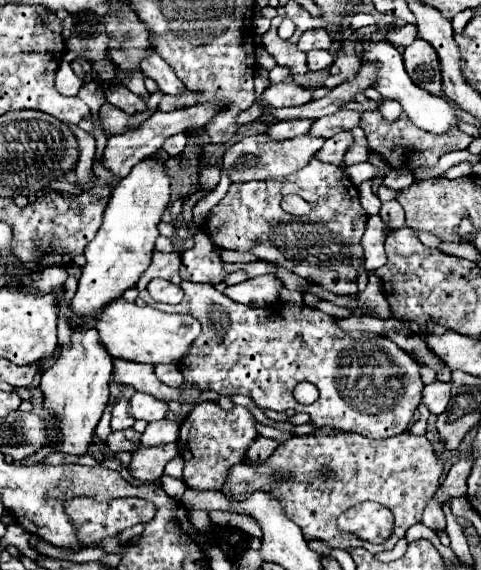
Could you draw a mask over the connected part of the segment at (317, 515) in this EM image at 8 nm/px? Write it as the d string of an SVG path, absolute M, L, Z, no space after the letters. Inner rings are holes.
M321 428L315 434L293 436L291 440L279 444L269 460L261 466L249 466L247 462L239 464L237 468L233 468L233 472L229 472L229 480L225 482L223 492L227 498L245 500L249 492L255 492L257 488L269 488L269 492L279 496L279 500L285 504L287 516L303 530L303 536L307 540L319 538L329 546L343 550L361 546L377 554L383 550L391 550L397 540L405 536L409 526L421 522L425 500L429 500L429 496L439 490L441 472L443 464L435 456L433 446L425 436L399 434L373 440L353 432ZM321 466L327 466L331 470L331 476L327 480L321 480L321 476L317 474ZM365 500L387 506L395 516L393 534L383 544L369 544L353 534L339 532L337 528L339 514Z

